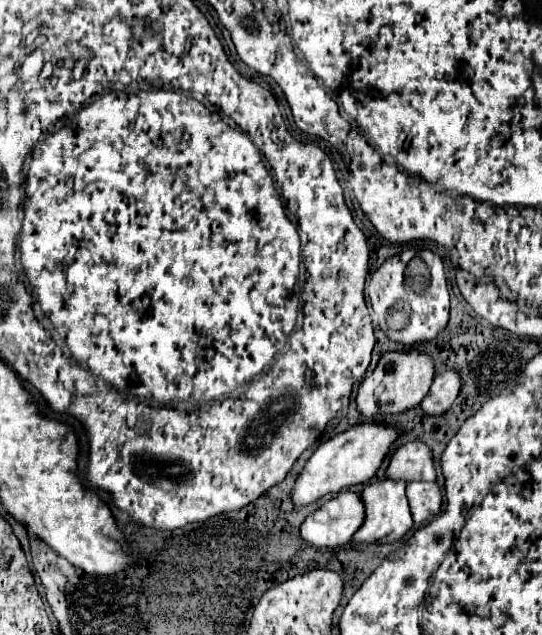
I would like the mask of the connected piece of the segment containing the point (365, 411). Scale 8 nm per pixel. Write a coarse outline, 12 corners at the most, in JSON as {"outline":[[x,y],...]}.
{"outline":[[384,353],[356,395],[366,419],[398,415],[428,395],[432,359]]}

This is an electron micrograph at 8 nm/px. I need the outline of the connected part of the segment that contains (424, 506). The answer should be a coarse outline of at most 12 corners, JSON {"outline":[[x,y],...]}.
{"outline":[[414,481],[406,497],[416,525],[440,513],[436,483]]}

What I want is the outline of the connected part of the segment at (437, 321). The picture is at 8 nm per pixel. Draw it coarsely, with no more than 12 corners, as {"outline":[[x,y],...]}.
{"outline":[[406,249],[366,287],[386,337],[412,349],[450,319],[442,259]]}

